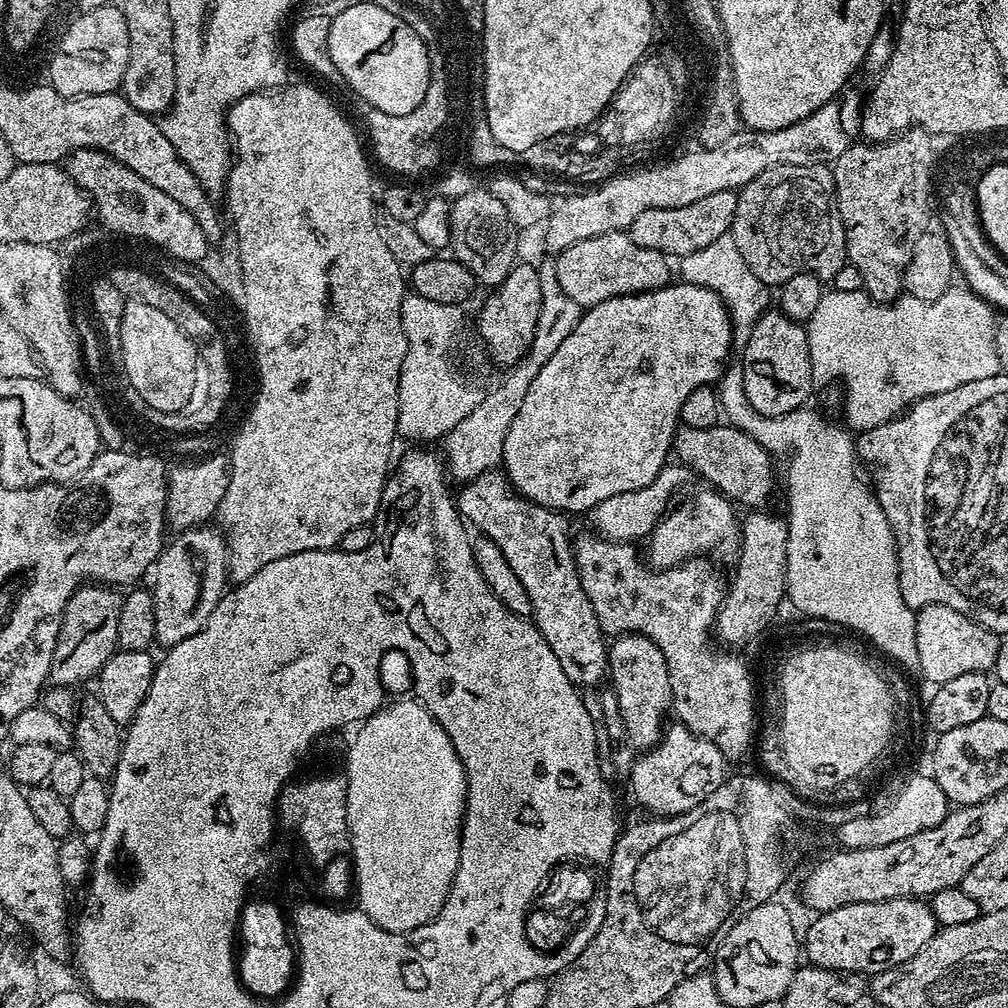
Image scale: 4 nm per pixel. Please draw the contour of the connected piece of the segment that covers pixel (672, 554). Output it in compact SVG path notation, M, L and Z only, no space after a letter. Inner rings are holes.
M704 486L701 489L701 492L686 497L680 505L677 503L669 507L651 536L647 537L646 560L653 569L675 568L685 560L693 559L697 554L708 554L704 552L737 551L741 526L738 516L736 520L737 509L731 500L727 500L723 494L711 487Z

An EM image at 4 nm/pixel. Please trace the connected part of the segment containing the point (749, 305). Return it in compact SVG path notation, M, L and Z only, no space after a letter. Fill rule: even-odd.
M729 234L710 242L710 246L702 246L702 250L694 250L694 254L679 257L679 279L685 284L702 286L714 290L722 298L728 316L732 320L734 340L737 345L743 346L748 340L748 331L756 324L756 320L769 311L769 285L763 284L746 266L746 258L738 254L738 246L734 246L734 238Z

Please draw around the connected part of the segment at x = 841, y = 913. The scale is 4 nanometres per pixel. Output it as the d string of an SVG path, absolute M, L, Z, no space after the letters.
M901 898L883 900L882 902L858 902L850 906L838 906L838 910L819 913L816 921L802 936L802 952L807 963L817 968L838 970L839 972L855 972L857 974L879 974L888 968L897 968L902 962L914 958L926 942L938 930L938 925L931 907L920 898Z

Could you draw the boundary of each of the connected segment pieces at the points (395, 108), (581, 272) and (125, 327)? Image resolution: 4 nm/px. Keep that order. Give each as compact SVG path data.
M362 2L358 6L350 6L342 10L342 14L331 17L330 62L338 70L341 81L352 87L352 92L365 104L382 110L382 114L410 114L410 110L418 110L422 106L422 98L426 98L427 87L430 86L431 64L428 50L422 38L414 34L414 30L402 18L390 14L382 6L374 6L371 2Z
M624 230L598 234L594 238L574 242L574 246L555 253L554 263L558 286L562 286L562 291L569 298L574 298L574 302L578 302L584 310L593 308L598 302L606 302L615 296L634 296L637 292L652 292L655 288L665 287L670 280L668 277L669 257L658 250L646 250L646 246L638 246L638 242L631 240L627 231Z
M133 299L125 303L121 318L121 358L123 375L150 406L173 414L187 409L198 387L197 345L162 310Z

